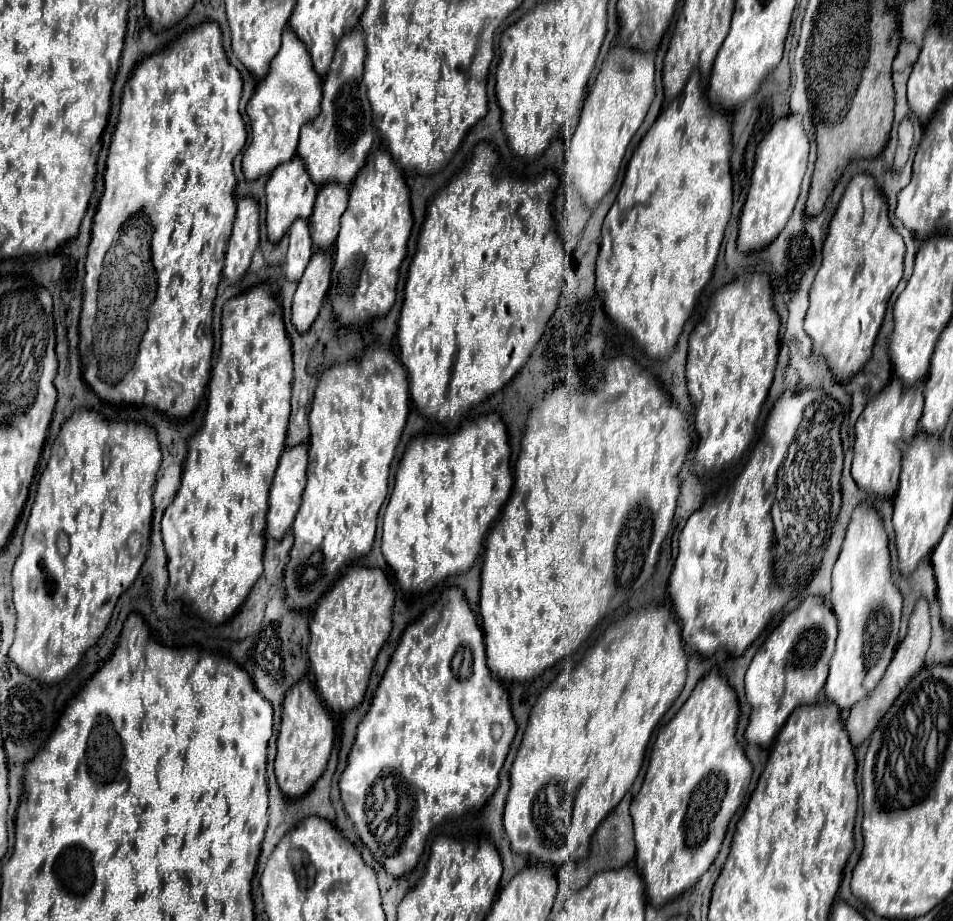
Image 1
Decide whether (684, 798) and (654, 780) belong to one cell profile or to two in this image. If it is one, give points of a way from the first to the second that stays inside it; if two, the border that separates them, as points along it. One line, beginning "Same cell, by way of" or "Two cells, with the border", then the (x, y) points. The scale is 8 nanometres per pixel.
Same cell, by way of (663, 788)

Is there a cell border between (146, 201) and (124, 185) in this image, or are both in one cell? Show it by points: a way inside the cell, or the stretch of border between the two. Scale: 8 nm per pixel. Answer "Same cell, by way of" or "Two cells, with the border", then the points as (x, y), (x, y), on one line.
Same cell, by way of (138, 187)

